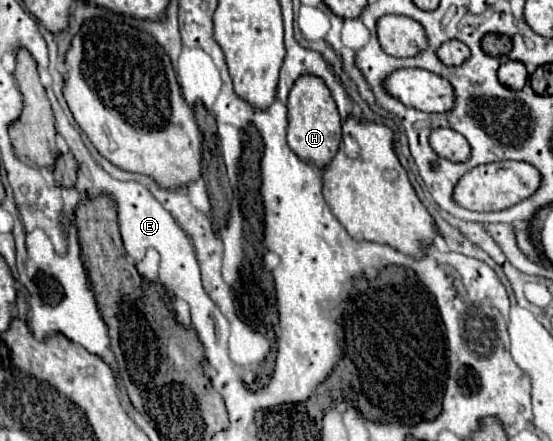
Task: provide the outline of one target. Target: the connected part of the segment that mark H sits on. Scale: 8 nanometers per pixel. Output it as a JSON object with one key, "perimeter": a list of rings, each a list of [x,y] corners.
{"perimeter":[[[306,75],[298,79],[288,95],[288,145],[290,149],[306,163],[324,169],[340,149],[342,143],[342,121],[336,111],[336,103],[330,95],[330,89],[322,79],[312,79]]]}

